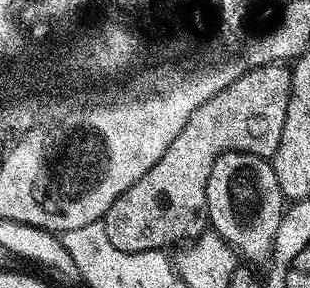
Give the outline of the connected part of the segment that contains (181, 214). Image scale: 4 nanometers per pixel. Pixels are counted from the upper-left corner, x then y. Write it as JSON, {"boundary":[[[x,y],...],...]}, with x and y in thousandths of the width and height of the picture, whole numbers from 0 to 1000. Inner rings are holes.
{"boundary":[[[906,219],[800,240],[784,264],[758,274],[758,288],[745,288],[745,302],[719,302],[706,330],[668,344],[668,358],[642,368],[629,399],[603,413],[603,441],[590,441],[590,455],[552,483],[552,510],[526,524],[500,580],[487,580],[461,622],[410,649],[410,663],[397,663],[397,677],[358,705],[332,764],[345,830],[358,830],[365,854],[413,878],[458,878],[477,865],[529,868],[532,851],[571,858],[587,844],[619,844],[665,806],[674,781],[668,622],[681,622],[681,580],[694,580],[694,552],[723,531],[806,531],[832,552],[877,549],[913,469],[942,271],[942,250]]]}

